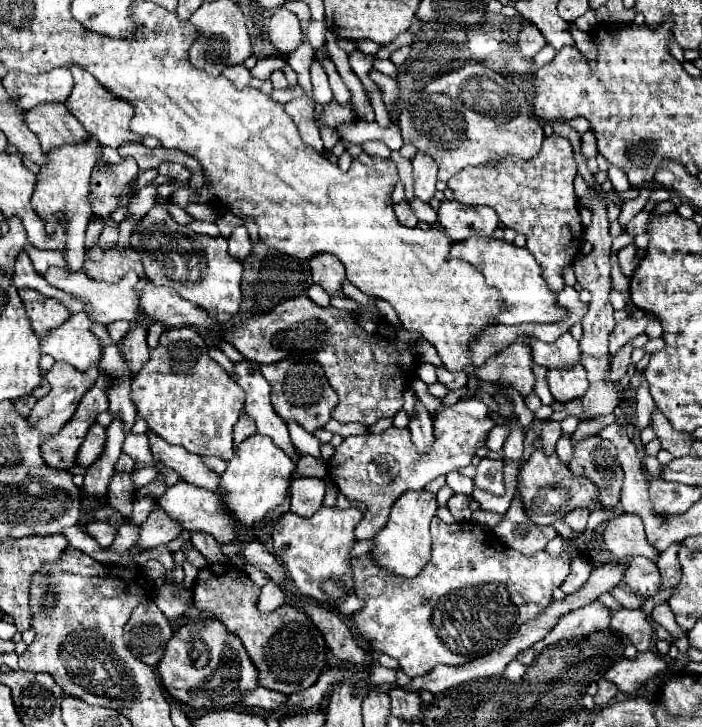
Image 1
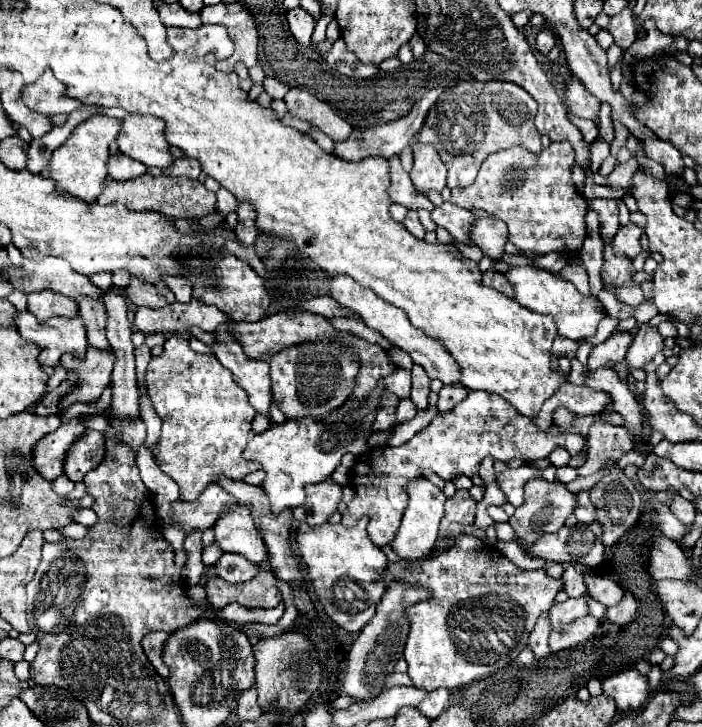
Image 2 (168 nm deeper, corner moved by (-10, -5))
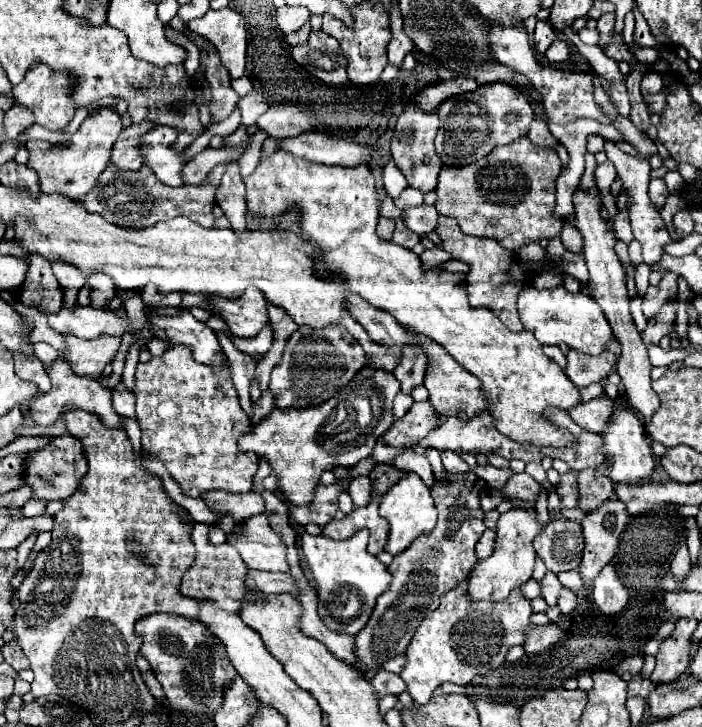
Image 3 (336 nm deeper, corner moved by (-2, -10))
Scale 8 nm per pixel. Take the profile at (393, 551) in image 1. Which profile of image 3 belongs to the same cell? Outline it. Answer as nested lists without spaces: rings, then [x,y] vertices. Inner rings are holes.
[[[409,472],[405,478],[401,478],[393,488],[389,488],[379,504],[379,514],[383,518],[389,520],[389,542],[385,546],[385,550],[393,556],[397,556],[399,552],[403,552],[405,548],[409,548],[413,544],[415,538],[419,538],[421,534],[427,534],[435,528],[437,522],[437,510],[433,504],[433,496],[431,490],[423,484],[423,480]]]

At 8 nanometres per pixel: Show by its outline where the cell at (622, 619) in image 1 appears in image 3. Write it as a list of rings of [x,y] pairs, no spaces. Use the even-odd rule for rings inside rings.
[[[607,564],[593,580],[593,600],[595,606],[605,616],[617,616],[627,606],[629,592],[623,586],[623,582],[617,578],[615,568],[611,564]]]

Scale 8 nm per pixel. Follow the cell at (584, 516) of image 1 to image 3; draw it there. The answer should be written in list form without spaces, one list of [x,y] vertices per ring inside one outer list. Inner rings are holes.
[[[569,470],[567,474],[561,474],[561,480],[557,484],[557,494],[565,508],[577,508],[579,506],[579,490],[577,490],[577,472]]]

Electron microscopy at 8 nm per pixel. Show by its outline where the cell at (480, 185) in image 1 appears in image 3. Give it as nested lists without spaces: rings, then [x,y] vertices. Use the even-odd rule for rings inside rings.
[[[529,138],[493,148],[485,158],[459,168],[443,168],[435,208],[459,222],[465,234],[497,240],[507,250],[519,250],[541,238],[557,238],[565,224],[555,216],[555,182],[563,164],[553,148],[539,148]]]

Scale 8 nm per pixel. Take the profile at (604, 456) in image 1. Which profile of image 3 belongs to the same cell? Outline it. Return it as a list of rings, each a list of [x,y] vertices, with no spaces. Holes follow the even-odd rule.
[[[607,500],[593,512],[587,512],[581,520],[585,550],[579,566],[585,586],[589,586],[603,566],[615,556],[619,534],[629,522],[627,506],[621,500]]]

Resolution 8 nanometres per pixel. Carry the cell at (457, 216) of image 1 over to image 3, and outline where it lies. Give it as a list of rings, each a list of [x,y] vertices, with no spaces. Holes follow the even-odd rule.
[[[415,206],[415,208],[405,208],[405,216],[403,216],[407,228],[411,228],[413,232],[417,232],[419,236],[423,234],[431,234],[437,228],[437,220],[439,220],[439,212],[435,210],[435,206]]]

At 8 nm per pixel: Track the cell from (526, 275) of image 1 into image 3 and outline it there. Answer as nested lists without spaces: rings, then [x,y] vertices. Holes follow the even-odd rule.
[[[527,286],[519,292],[517,308],[523,326],[531,328],[541,344],[567,344],[569,348],[575,348],[579,352],[599,354],[613,338],[611,326],[607,324],[603,310],[599,308],[599,304],[595,304],[595,300],[591,300],[591,296],[587,296],[587,292],[573,294],[567,292],[563,286],[541,290],[535,286]]]

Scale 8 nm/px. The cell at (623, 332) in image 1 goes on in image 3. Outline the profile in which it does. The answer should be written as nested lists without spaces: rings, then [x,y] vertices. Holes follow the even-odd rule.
[[[569,350],[565,374],[571,378],[571,382],[577,388],[583,388],[593,382],[605,380],[609,376],[609,372],[613,372],[615,364],[617,364],[617,356],[609,350],[601,352],[599,356],[587,356],[583,352]]]

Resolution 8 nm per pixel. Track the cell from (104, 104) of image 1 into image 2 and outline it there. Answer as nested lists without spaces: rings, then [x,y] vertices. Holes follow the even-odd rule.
[[[129,115],[117,135],[119,151],[145,163],[147,167],[167,169],[173,163],[171,145],[163,139],[163,119],[151,115]]]

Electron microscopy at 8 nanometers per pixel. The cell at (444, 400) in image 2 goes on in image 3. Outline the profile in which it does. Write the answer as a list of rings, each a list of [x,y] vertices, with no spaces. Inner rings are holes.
[[[429,400],[415,402],[413,408],[401,420],[393,422],[391,430],[387,430],[381,436],[371,456],[375,458],[377,464],[391,464],[397,448],[403,448],[403,444],[415,444],[415,440],[421,440],[423,436],[427,436],[443,420],[445,416],[439,414]]]

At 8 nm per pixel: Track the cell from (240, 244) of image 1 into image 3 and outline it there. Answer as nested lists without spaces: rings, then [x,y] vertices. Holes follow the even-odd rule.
[[[231,164],[217,188],[217,206],[225,212],[231,222],[231,230],[235,234],[245,232],[245,216],[247,216],[247,200],[245,200],[245,184],[239,174],[239,166]]]

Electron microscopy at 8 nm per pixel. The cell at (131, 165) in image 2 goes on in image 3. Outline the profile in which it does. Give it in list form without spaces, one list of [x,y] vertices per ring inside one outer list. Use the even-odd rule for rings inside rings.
[[[117,140],[111,150],[111,164],[121,170],[139,170],[143,160],[139,160],[139,152],[135,152],[137,140]]]

